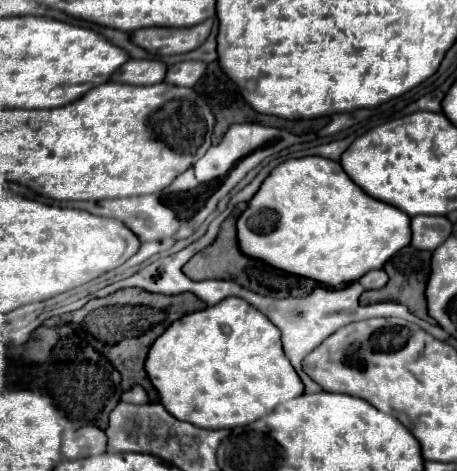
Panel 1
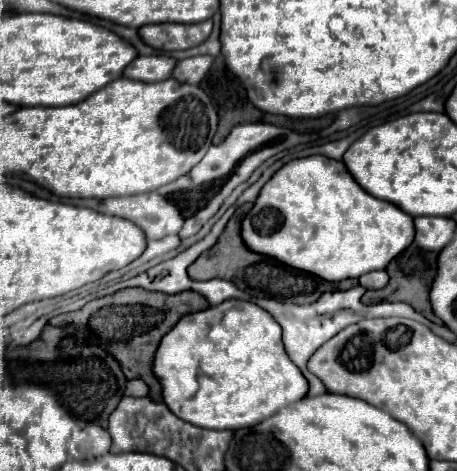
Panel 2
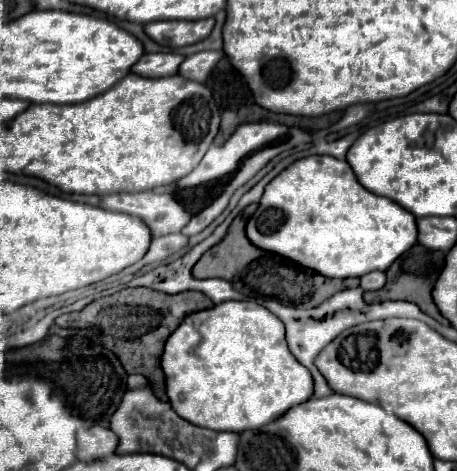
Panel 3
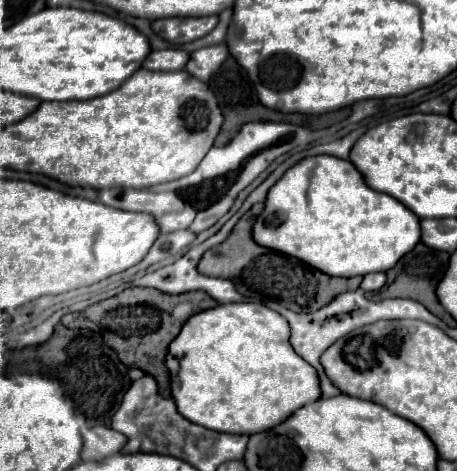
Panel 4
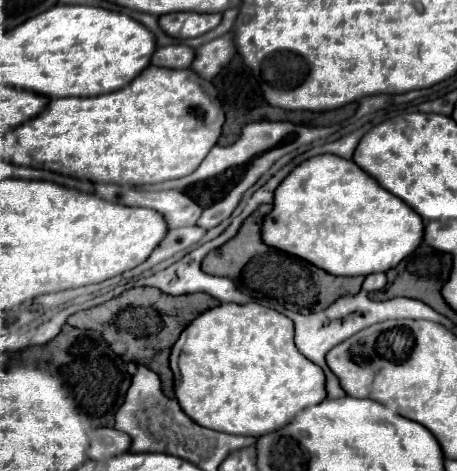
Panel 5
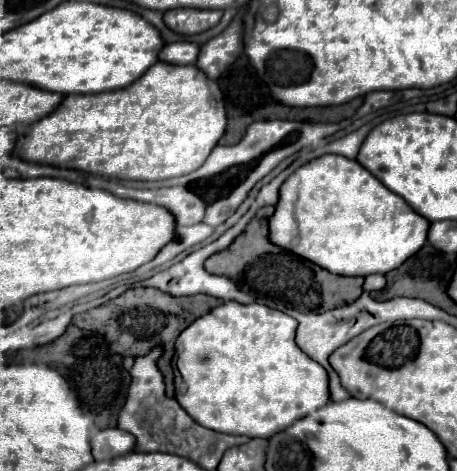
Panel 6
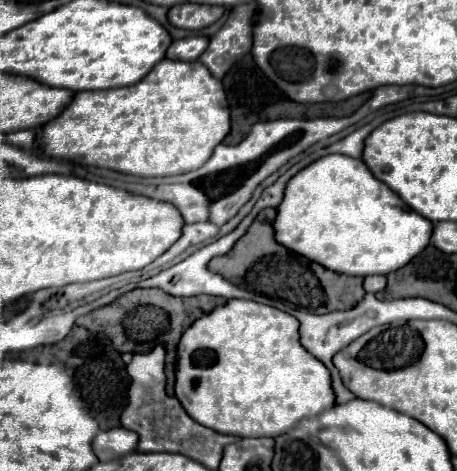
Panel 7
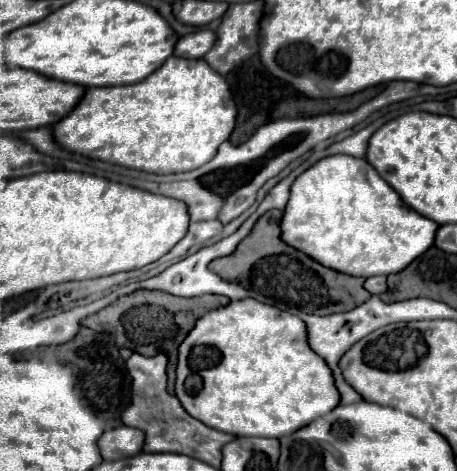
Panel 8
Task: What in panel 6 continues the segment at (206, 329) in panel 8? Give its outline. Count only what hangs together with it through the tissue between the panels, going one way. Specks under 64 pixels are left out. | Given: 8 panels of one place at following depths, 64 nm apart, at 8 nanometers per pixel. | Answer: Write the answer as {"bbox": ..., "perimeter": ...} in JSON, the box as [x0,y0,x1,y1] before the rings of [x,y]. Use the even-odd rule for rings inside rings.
{"bbox":[176,302,330,438],"perimeter":[[[224,302],[220,306],[216,306],[214,310],[210,310],[208,314],[200,316],[198,320],[194,320],[180,336],[176,342],[176,368],[178,368],[178,378],[176,378],[176,400],[180,402],[180,406],[202,426],[224,432],[224,434],[242,434],[248,438],[270,438],[276,432],[282,432],[284,428],[288,428],[290,424],[294,424],[300,416],[306,416],[310,412],[314,412],[316,408],[322,408],[330,402],[330,390],[328,390],[328,374],[324,368],[320,368],[318,362],[314,362],[312,358],[308,358],[306,352],[302,352],[298,348],[298,344],[294,342],[296,336],[296,326],[298,322],[274,308],[268,308],[263,304],[253,302],[252,304],[240,304],[240,302]]]}

